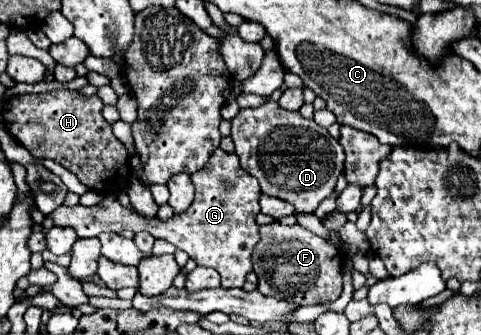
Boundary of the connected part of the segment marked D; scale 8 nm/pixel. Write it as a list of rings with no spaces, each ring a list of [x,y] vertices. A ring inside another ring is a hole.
[[[267,101],[257,109],[241,109],[237,117],[231,119],[231,139],[241,167],[259,179],[261,191],[291,203],[295,213],[313,213],[317,205],[333,193],[343,173],[345,151],[339,141],[313,119],[283,111],[277,107],[277,101]]]

